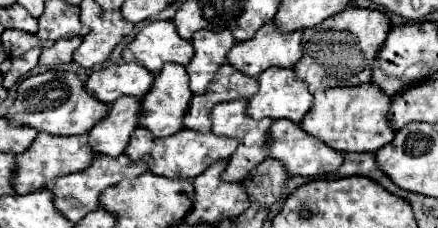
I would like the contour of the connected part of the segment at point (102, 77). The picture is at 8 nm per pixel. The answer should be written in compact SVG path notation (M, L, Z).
M109 64L97 72L93 72L85 80L85 90L91 92L93 98L111 104L119 96L127 94L133 98L143 98L153 84L153 74L143 66L129 64Z

